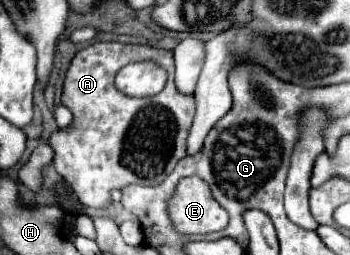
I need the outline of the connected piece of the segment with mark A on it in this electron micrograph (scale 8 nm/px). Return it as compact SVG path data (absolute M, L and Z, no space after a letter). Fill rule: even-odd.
M95 42L87 48L79 50L67 70L63 82L63 96L61 102L73 112L73 126L63 128L51 134L49 146L53 148L53 164L61 178L69 184L77 200L91 208L107 208L111 204L111 190L123 190L129 184L137 186L155 186L165 180L165 176L175 168L175 164L187 154L185 144L189 136L189 128L195 116L195 102L193 96L179 94L173 82L173 52L159 50L151 46L139 44L119 44L119 42ZM129 62L153 62L167 70L167 84L165 88L153 98L131 98L121 94L113 78L115 74L127 66Z

